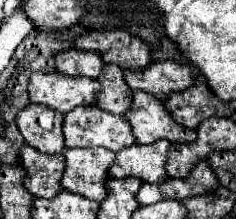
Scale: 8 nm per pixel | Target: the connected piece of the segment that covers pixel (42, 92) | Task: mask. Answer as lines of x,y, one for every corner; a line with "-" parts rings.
35,71
29,77
29,99
31,103
43,103
59,113
67,113
77,105
93,105
97,87
97,79
67,77
57,71

